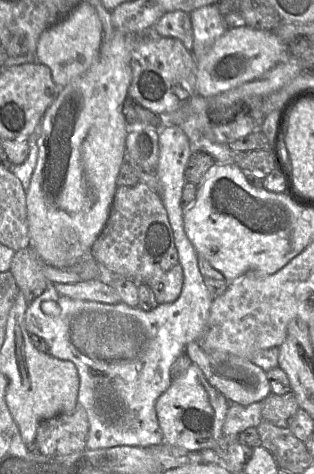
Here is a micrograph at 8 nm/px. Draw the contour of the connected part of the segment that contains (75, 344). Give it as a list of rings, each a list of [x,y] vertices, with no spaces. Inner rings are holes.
[[[200,111],[199,113],[193,114],[190,117],[188,117],[180,126],[156,127],[158,135],[159,135],[159,160],[158,160],[158,164],[156,166],[155,172],[163,187],[162,202],[167,211],[168,219],[169,219],[171,228],[173,230],[174,242],[178,252],[178,263],[182,266],[183,277],[184,277],[181,294],[175,302],[168,303],[168,304],[158,304],[157,307],[151,311],[143,311],[138,307],[130,307],[122,302],[117,304],[105,304],[105,303],[99,303],[94,301],[76,300],[76,299],[71,299],[71,298],[59,295],[54,287],[54,283],[51,283],[48,281],[45,291],[39,297],[37,297],[36,299],[34,299],[31,303],[27,305],[26,314],[25,314],[25,325],[26,325],[26,329],[28,333],[35,334],[45,340],[45,342],[48,345],[48,354],[61,360],[71,361],[77,369],[77,373],[79,376],[79,389],[78,389],[77,402],[79,405],[81,405],[85,409],[88,416],[88,421],[89,421],[89,432],[88,432],[88,438],[86,441],[86,449],[96,450],[96,449],[111,448],[111,447],[117,447],[117,446],[135,446],[135,447],[143,448],[143,447],[152,446],[152,445],[160,445],[164,443],[163,433],[158,422],[156,408],[155,408],[156,401],[171,385],[172,379],[170,376],[170,367],[175,361],[175,359],[181,354],[186,352],[186,345],[188,343],[192,341],[198,341],[203,337],[203,334],[207,327],[209,315],[210,315],[210,307],[213,301],[207,291],[207,288],[203,281],[204,277],[200,273],[200,270],[198,267],[197,252],[193,244],[188,239],[186,232],[184,230],[184,219],[183,219],[184,210],[182,209],[180,205],[183,186],[186,183],[184,171],[188,163],[188,160],[190,158],[190,155],[192,154],[192,152],[196,152],[196,151],[203,151],[208,153],[214,158],[216,164],[233,164],[234,163],[233,152],[229,148],[228,144],[211,141],[206,136],[206,129],[209,126],[210,126],[210,120],[208,118],[207,111]],[[46,301],[53,301],[59,306],[60,312],[58,315],[51,316],[43,312],[42,304]]]

